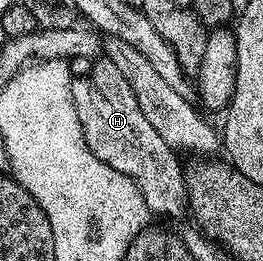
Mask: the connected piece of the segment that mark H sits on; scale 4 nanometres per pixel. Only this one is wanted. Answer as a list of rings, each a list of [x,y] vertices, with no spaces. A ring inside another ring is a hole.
[[[99,57],[91,64],[87,75],[72,78],[73,101],[77,105],[77,117],[85,133],[89,149],[105,165],[117,169],[117,173],[130,175],[139,192],[145,197],[145,205],[156,216],[179,215],[188,210],[184,168],[179,168],[176,152],[149,125],[129,81],[121,77],[121,69],[105,57]]]

